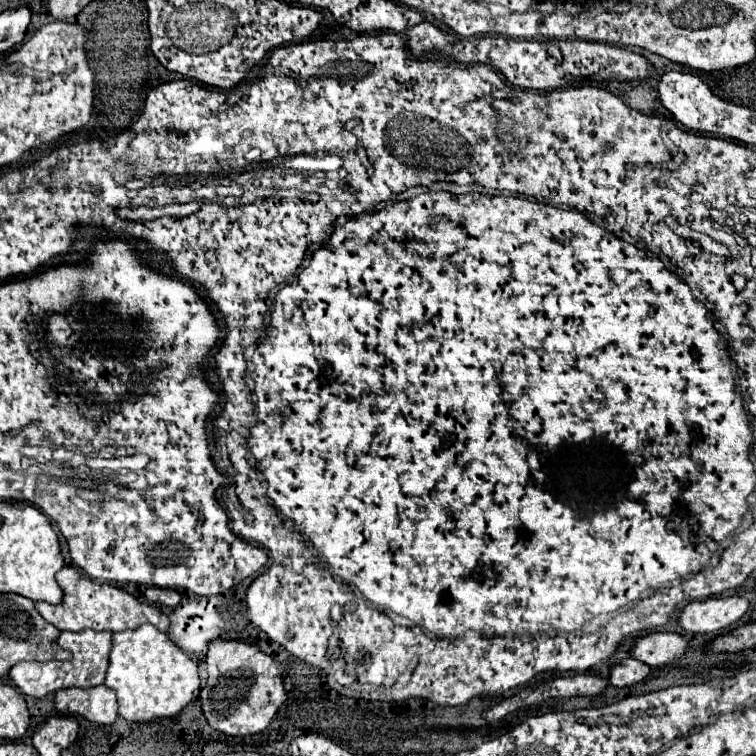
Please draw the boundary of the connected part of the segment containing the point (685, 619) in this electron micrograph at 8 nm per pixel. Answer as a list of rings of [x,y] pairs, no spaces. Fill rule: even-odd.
[[[744,596],[696,600],[684,606],[678,616],[678,622],[686,632],[716,634],[738,622],[746,614],[748,606],[750,604]]]

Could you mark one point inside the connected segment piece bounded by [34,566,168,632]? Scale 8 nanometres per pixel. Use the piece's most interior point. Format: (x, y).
(86, 604)

